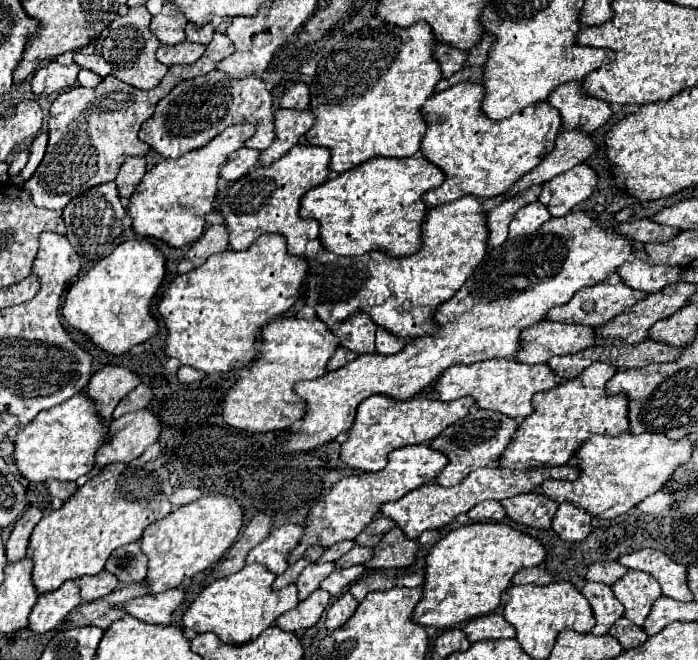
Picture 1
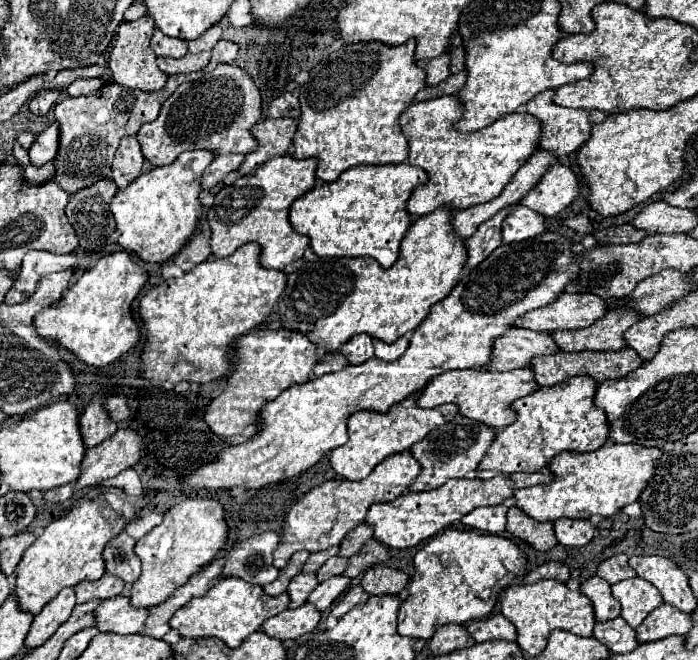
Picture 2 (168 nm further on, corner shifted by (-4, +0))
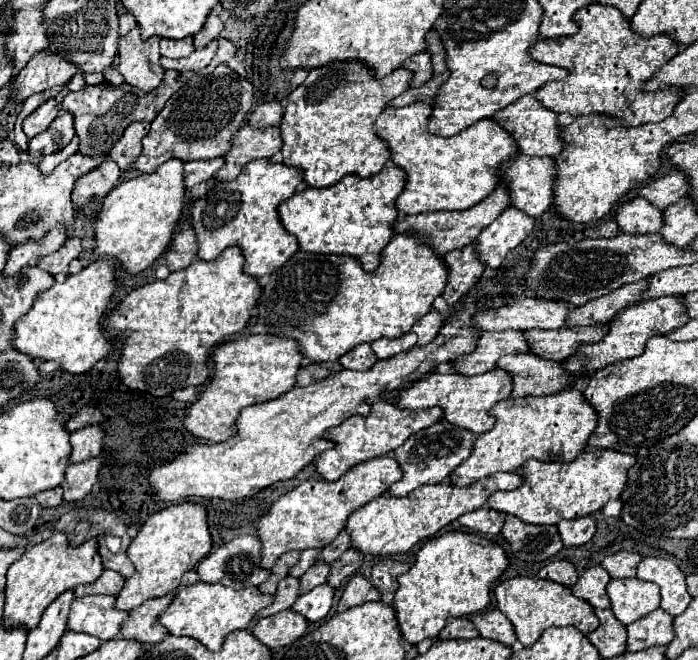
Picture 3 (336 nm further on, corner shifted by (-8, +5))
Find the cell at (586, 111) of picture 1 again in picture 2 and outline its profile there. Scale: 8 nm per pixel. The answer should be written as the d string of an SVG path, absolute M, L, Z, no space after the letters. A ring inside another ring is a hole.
M554 89L538 93L534 99L526 103L522 111L538 117L544 123L540 149L548 149L560 157L574 153L590 137L590 111L556 105Z

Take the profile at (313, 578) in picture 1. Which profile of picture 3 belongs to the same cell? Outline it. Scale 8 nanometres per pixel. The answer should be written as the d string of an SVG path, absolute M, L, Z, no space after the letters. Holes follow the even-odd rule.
M290 576L282 578L282 580L278 582L278 590L276 590L276 594L274 594L274 602L272 602L268 608L264 608L264 610L260 610L260 612L256 614L256 616L252 618L252 622L248 624L248 628L252 628L260 618L266 618L266 616L270 616L270 614L288 610L288 608L296 602L296 598L298 598L298 586L300 586L298 578L290 578Z

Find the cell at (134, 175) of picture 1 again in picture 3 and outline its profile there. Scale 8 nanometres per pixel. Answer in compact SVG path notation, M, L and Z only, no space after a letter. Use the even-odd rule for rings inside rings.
M132 122L120 136L118 144L114 144L114 148L110 150L110 158L120 166L122 172L140 156L142 138L146 136L148 130L150 130L148 122Z

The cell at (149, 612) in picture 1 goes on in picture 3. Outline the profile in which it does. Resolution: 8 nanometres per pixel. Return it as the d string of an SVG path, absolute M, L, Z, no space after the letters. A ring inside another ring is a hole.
M84 596L74 598L70 604L70 614L66 628L72 632L84 632L100 638L102 642L118 636L122 620L128 612L114 608L114 596Z

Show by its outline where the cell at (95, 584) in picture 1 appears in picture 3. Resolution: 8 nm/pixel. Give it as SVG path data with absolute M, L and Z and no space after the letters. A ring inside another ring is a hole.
M104 570L100 574L100 578L92 584L82 584L82 586L76 586L74 588L74 596L88 596L88 594L110 594L110 596L116 596L122 588L122 582L124 578L118 576L118 572L114 570Z

